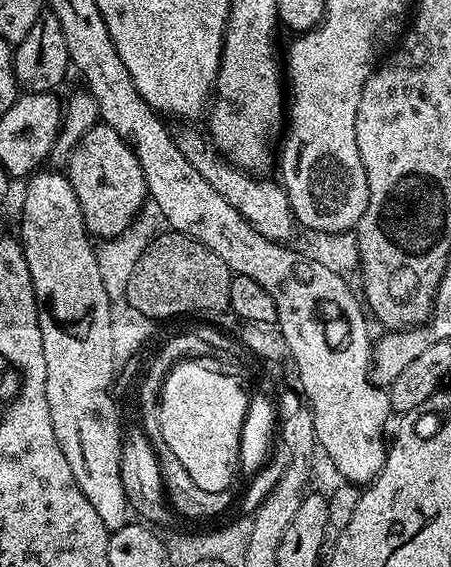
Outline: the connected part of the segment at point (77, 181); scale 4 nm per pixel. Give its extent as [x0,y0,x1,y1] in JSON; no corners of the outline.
[66,122,148,240]

